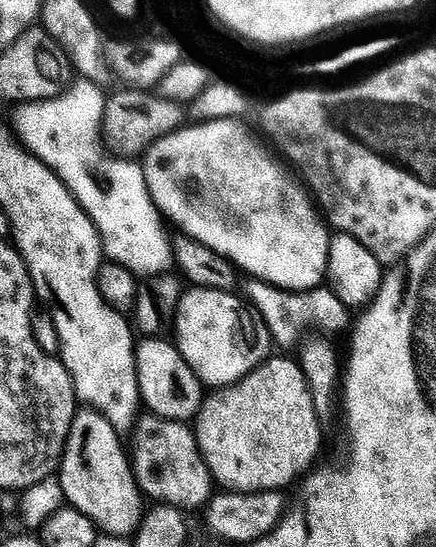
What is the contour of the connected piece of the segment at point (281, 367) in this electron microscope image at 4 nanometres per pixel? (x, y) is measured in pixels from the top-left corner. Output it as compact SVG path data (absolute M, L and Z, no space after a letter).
M272 358L263 361L233 386L215 389L211 393L214 395L203 401L192 426L198 450L210 469L211 478L219 487L230 492L263 494L266 490L282 492L285 486L293 487L296 479L315 465L314 457L322 444L322 426L318 423L320 410L314 404L305 369L290 358Z

